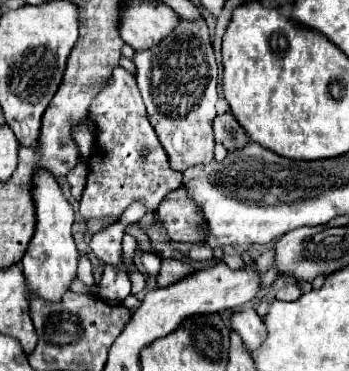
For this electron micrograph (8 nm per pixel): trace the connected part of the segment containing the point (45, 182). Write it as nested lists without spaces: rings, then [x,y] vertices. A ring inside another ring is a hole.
[[[34,171],[32,179],[32,199],[36,211],[36,227],[34,235],[28,243],[28,249],[22,257],[22,269],[28,281],[28,289],[34,291],[38,297],[46,301],[60,301],[62,295],[68,291],[72,279],[76,277],[78,265],[78,249],[72,239],[72,223],[74,223],[74,209],[70,201],[62,195],[62,189],[50,171]]]

